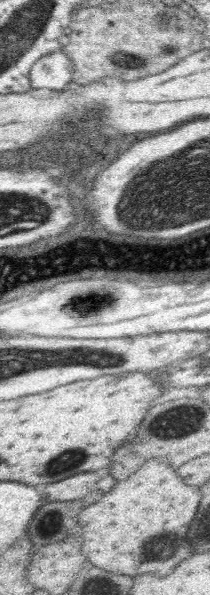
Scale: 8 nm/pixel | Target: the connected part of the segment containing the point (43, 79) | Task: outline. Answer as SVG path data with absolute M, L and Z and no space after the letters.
M63 51L53 52L38 59L31 68L31 87L33 89L57 89L63 91L71 81L73 62Z

